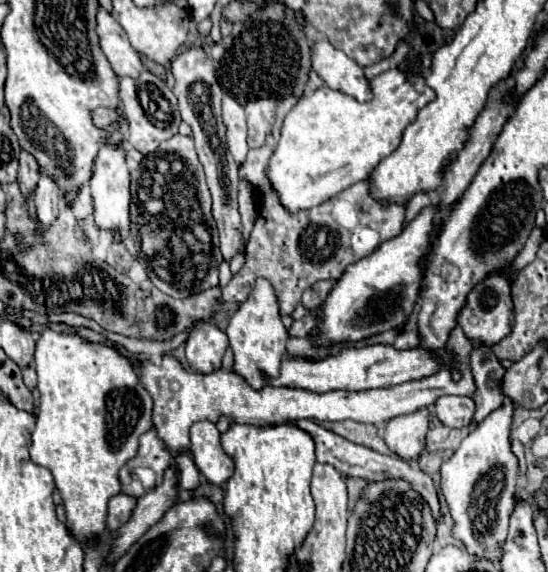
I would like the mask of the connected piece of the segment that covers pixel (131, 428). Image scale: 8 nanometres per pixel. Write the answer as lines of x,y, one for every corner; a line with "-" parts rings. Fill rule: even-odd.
45,329
37,339
35,349
35,369
39,375
37,389
41,393
39,399
39,415
37,427
31,435
31,461
47,467
61,491
67,525
75,537
101,537
105,531
105,515
109,497
121,493
119,485
119,469
137,455
139,435
153,427
151,423
151,407
153,401
147,389
141,385
133,363
115,347
105,343
85,341
79,333
61,333

